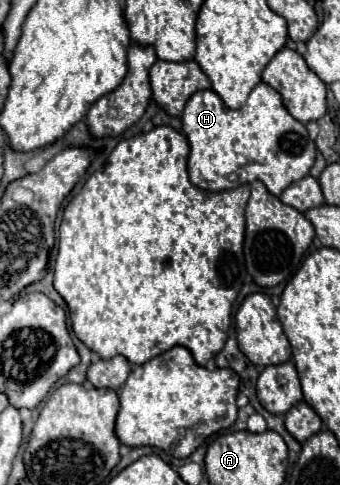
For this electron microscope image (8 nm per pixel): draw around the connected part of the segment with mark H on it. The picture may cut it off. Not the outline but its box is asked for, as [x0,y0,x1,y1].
[183,83,317,197]

